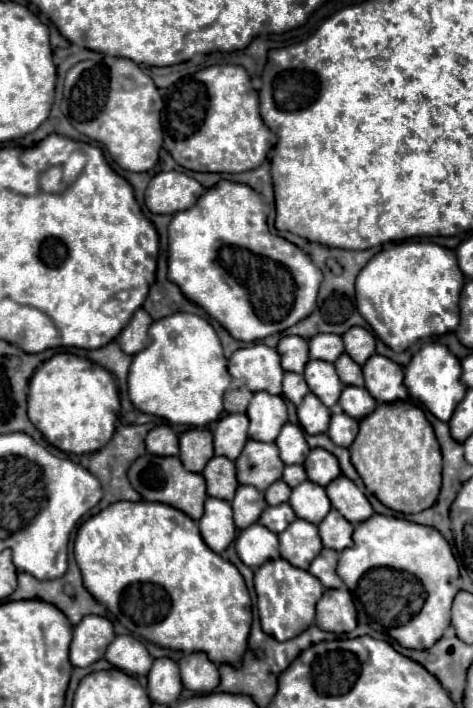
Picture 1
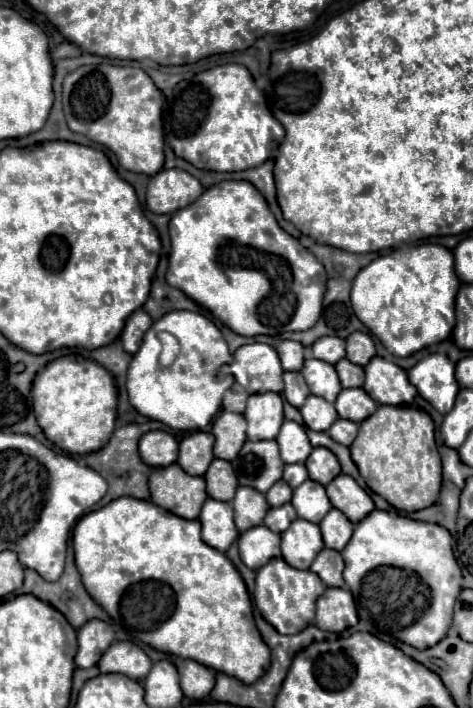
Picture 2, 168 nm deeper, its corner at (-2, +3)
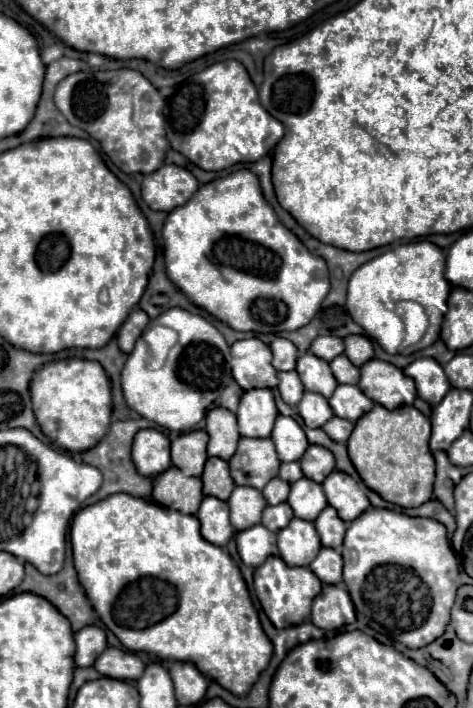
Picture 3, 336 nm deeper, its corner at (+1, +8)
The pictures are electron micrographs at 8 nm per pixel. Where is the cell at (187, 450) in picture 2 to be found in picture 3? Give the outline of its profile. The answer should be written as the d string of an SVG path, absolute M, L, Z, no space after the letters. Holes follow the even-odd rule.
M194 430L178 434L172 440L172 464L188 476L200 476L204 470L208 434L204 430Z

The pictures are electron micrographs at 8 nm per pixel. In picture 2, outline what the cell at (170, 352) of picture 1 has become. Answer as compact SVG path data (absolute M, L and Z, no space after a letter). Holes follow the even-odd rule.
M171 311L151 325L143 337L141 349L133 355L127 371L127 393L129 403L145 417L165 423L179 431L199 431L211 423L215 413L221 409L223 393L233 385L233 375L217 379L223 365L233 361L229 347L217 329L217 325L193 311ZM157 331L171 331L179 339L181 351L169 367L159 367L159 339Z

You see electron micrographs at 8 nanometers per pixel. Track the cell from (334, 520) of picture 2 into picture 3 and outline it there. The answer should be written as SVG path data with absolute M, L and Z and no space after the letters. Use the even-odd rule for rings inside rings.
M326 506L320 516L314 522L318 536L322 540L322 546L340 550L342 548L342 540L344 540L344 532L346 532L346 524L340 520L340 516L336 514L336 510L332 510L332 506Z

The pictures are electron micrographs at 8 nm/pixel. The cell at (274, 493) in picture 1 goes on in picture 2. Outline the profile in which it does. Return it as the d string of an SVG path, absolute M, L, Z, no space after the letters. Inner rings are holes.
M277 481L277 483L265 493L265 497L267 497L267 503L269 503L271 507L279 507L279 505L285 505L285 503L291 501L293 489L291 489L287 483Z

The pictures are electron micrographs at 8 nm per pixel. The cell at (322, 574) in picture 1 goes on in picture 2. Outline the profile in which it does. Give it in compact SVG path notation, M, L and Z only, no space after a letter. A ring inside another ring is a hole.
M323 549L313 565L311 565L311 571L315 571L321 581L327 585L327 587L345 587L345 581L343 581L343 559L341 559L341 553L339 551L331 551L331 549Z

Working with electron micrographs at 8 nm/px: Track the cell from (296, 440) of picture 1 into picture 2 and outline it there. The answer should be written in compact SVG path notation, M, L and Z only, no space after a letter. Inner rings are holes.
M285 421L275 441L279 443L281 459L285 463L303 463L307 455L313 451L305 427L297 425L295 421Z

